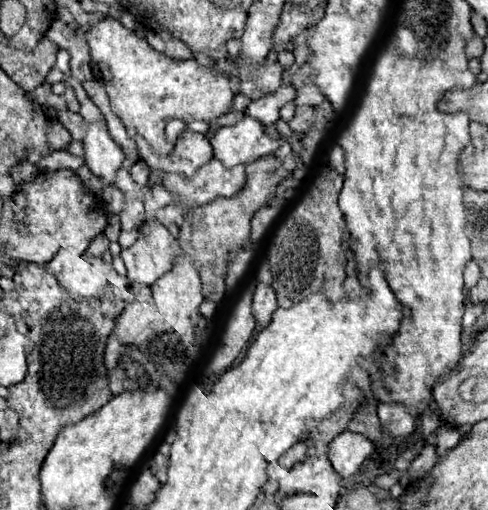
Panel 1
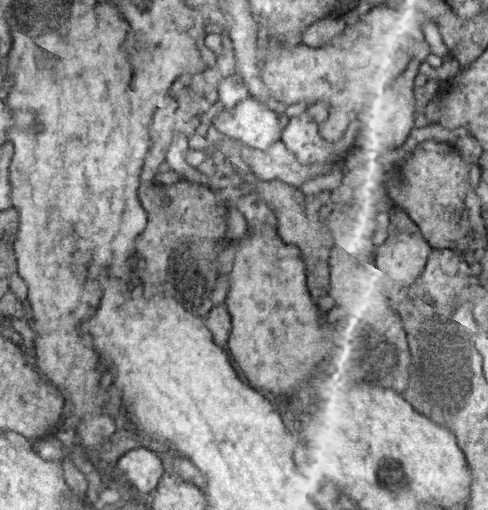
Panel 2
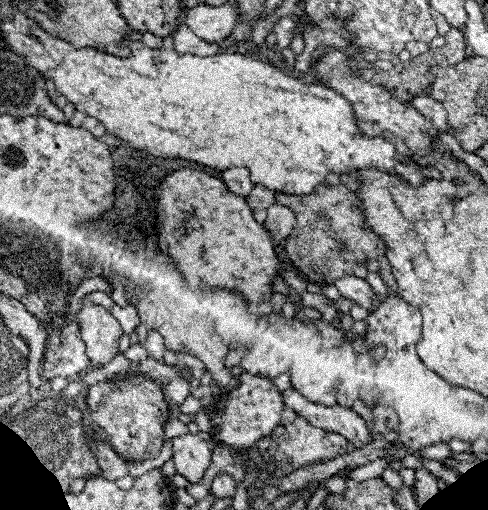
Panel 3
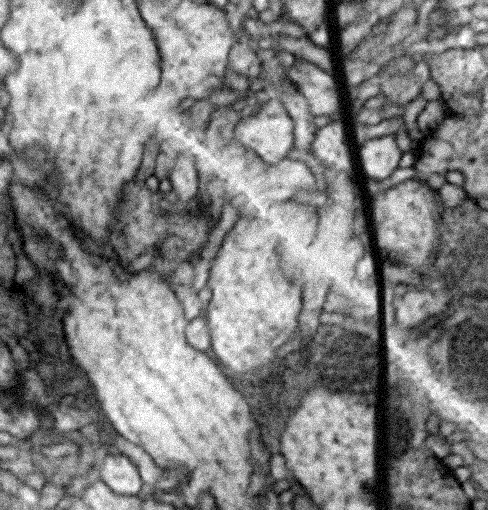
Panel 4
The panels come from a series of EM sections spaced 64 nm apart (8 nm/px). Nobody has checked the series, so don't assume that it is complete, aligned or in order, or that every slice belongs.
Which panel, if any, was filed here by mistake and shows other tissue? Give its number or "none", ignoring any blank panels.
none

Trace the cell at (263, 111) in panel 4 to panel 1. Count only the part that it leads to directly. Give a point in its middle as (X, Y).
(243, 143)

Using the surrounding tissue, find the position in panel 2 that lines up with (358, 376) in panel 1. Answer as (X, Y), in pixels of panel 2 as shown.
(132, 391)

